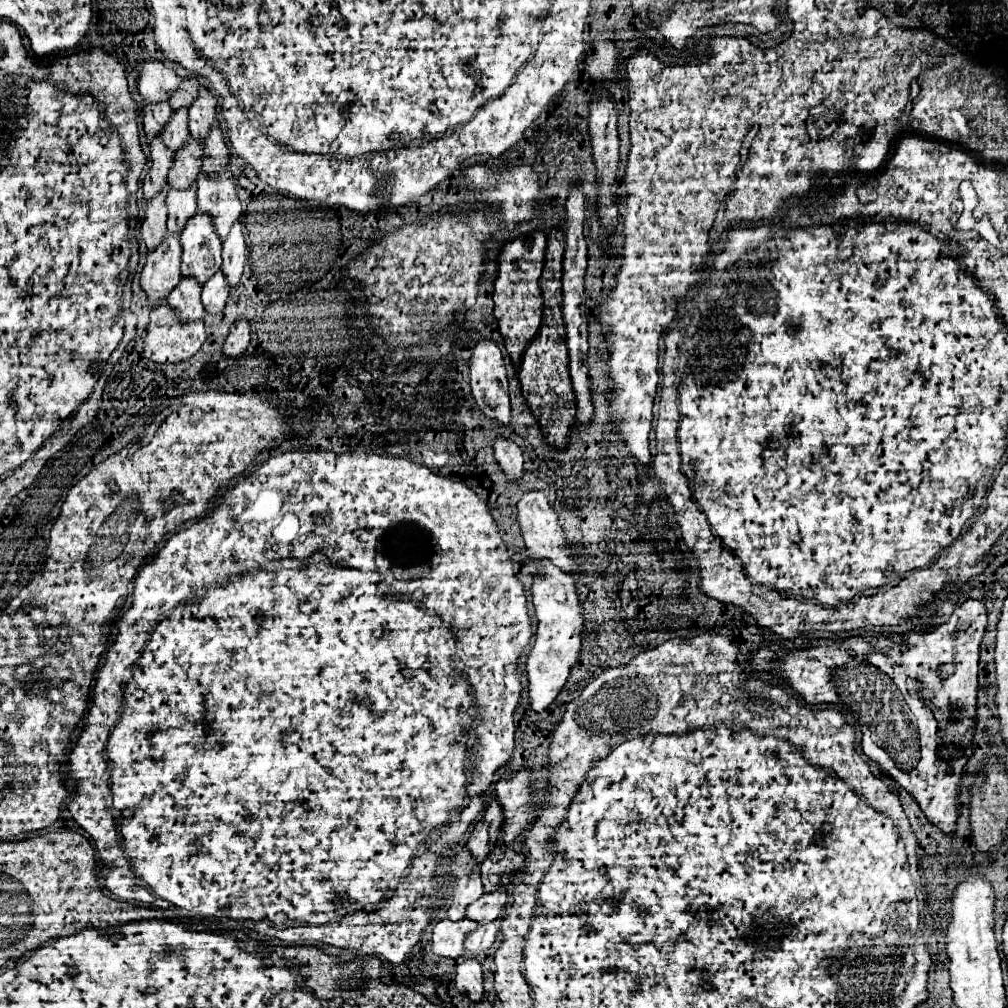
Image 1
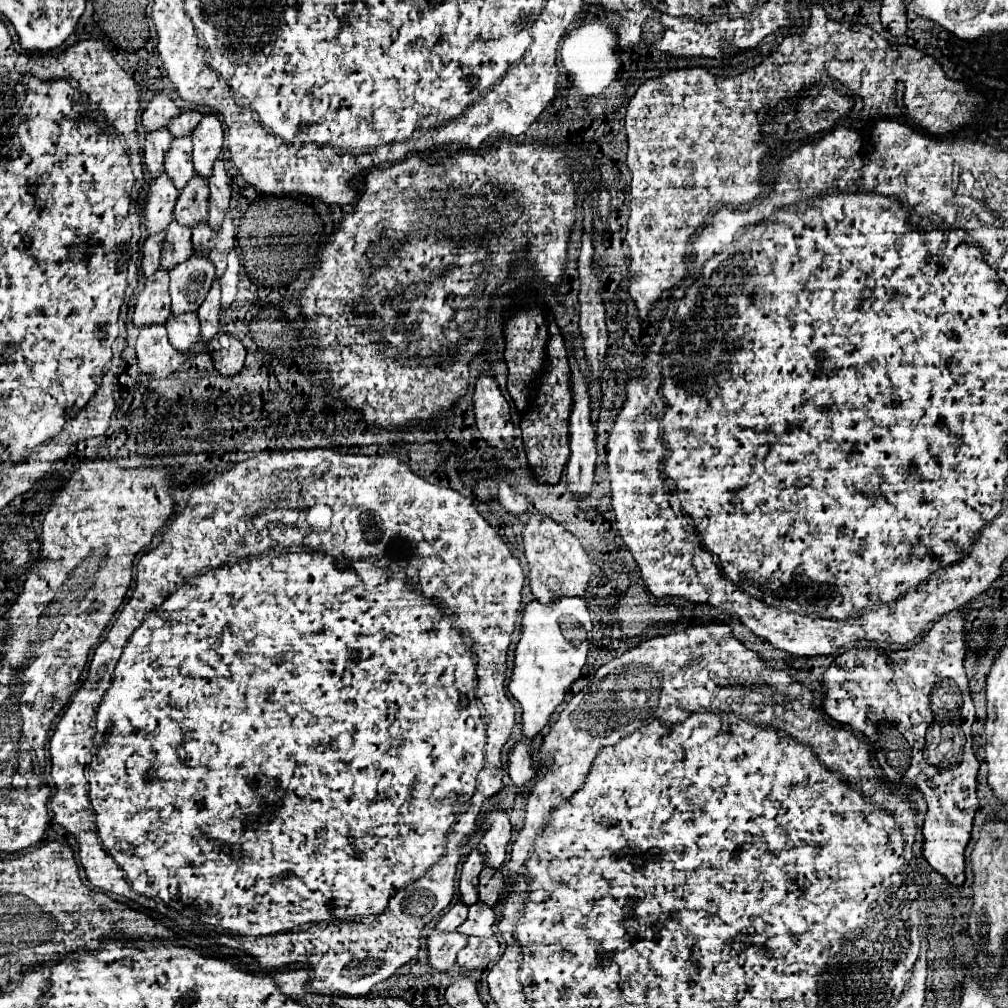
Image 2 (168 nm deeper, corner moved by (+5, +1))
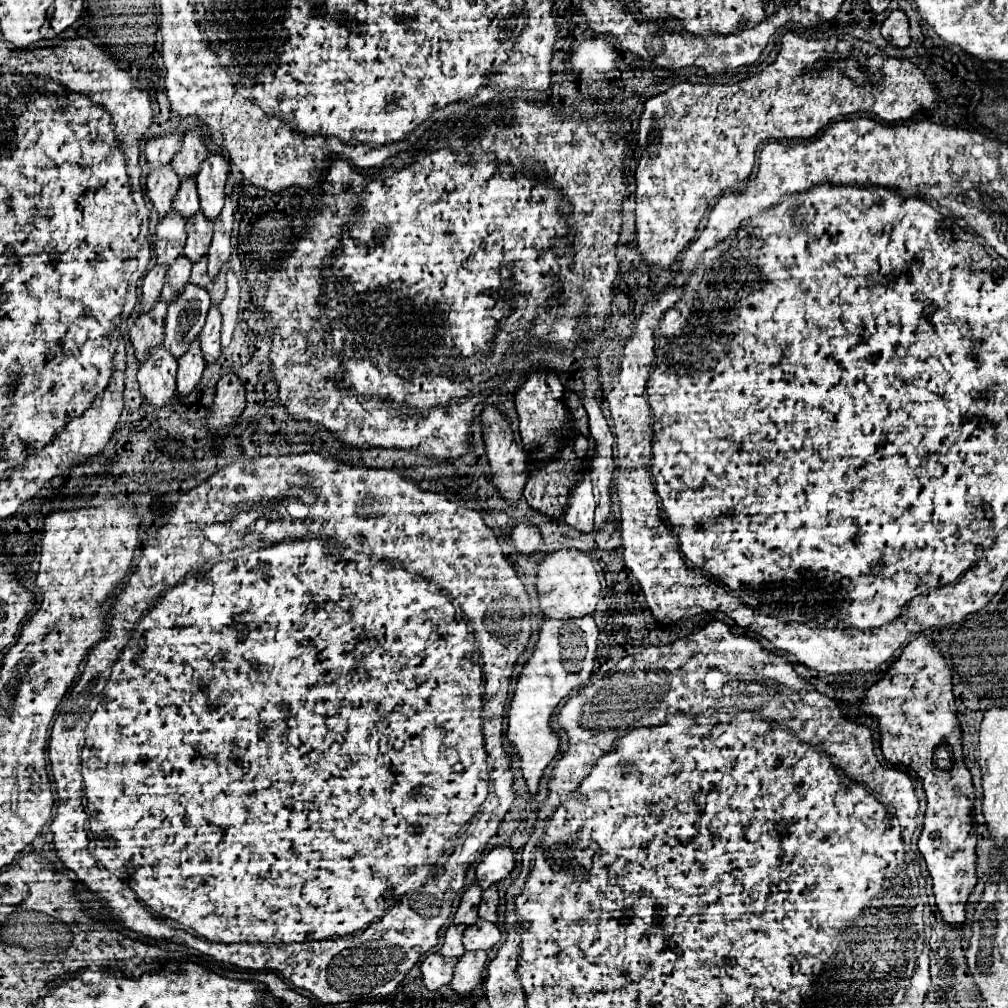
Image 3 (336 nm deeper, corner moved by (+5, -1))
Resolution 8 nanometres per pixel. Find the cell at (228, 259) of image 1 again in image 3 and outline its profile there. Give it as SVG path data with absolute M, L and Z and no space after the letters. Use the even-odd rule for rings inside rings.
M232 271L226 273L228 279L228 291L226 297L220 303L220 313L222 313L222 347L228 347L232 341L232 333L238 323L238 301L240 301L240 287L238 279Z

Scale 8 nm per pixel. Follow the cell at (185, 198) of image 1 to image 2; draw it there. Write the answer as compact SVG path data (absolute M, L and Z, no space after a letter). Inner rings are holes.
M172 219L172 223L166 229L166 239L162 247L162 265L166 269L172 269L174 265L186 261L190 255L192 255L190 229Z

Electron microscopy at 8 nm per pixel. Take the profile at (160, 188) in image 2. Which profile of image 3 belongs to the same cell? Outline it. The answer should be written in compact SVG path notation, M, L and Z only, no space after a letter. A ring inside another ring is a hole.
M170 211L164 219L160 219L154 237L154 251L158 265L172 265L182 255L184 249L184 219L176 211Z

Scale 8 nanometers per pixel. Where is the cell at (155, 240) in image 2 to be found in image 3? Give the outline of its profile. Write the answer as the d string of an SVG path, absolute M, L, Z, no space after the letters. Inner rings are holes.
M156 265L144 277L144 285L142 285L142 311L150 311L152 309L152 303L156 303L156 299L160 297L162 287L164 287L166 271L168 269L164 269L162 265Z

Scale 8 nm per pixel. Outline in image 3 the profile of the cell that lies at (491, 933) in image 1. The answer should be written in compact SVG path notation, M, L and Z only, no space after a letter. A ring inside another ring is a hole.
M466 951L456 963L454 979L450 983L450 989L456 991L458 997L462 997L462 999L472 997L474 987L482 979L482 971L484 971L486 961L488 961L488 953L484 953L484 951Z

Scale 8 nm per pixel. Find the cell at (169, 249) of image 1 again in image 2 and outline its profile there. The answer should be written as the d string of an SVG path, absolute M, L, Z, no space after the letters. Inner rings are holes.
M160 267L152 277L146 277L142 291L136 297L132 321L136 325L164 323L170 315L170 293L168 293L168 271Z

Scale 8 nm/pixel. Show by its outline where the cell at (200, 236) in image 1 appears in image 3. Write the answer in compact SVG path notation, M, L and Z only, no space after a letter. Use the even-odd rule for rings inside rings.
M186 285L186 289L168 305L164 349L176 359L180 359L180 355L186 355L190 343L198 339L204 327L208 309L208 293L198 285Z

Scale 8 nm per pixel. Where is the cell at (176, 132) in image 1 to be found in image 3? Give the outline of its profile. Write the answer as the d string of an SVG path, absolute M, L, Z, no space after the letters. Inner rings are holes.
M184 179L176 197L174 197L174 209L176 213L180 213L184 219L188 219L188 215L196 215L196 211L200 211L200 199L196 193L196 181Z

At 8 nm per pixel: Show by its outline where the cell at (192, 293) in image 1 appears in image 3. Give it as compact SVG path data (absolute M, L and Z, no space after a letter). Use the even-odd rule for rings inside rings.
M194 341L192 347L188 349L188 353L184 357L178 359L178 389L176 389L176 397L178 401L186 395L190 395L200 379L202 379L202 371L204 371L204 359L202 359L202 351L200 351L200 343Z

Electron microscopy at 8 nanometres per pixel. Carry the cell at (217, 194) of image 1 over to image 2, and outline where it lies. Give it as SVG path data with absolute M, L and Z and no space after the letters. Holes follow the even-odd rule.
M226 213L220 229L212 229L206 221L200 221L192 227L192 245L196 251L208 255L216 265L216 277L220 277L226 269L226 255L234 247L236 225L230 213Z

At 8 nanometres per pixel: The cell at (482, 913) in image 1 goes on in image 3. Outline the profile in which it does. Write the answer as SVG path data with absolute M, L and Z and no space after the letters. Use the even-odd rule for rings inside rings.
M478 919L472 927L464 931L464 947L466 951L490 951L500 941L500 929L494 923Z

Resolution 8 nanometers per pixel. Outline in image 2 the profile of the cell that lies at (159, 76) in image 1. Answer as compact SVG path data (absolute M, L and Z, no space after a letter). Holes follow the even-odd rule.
M164 89L154 91L154 97L148 101L148 105L146 105L144 113L142 113L144 129L152 131L152 129L158 129L158 127L164 127L164 125L170 123L170 119L176 113L178 113L178 107L170 99L168 91L164 91Z

